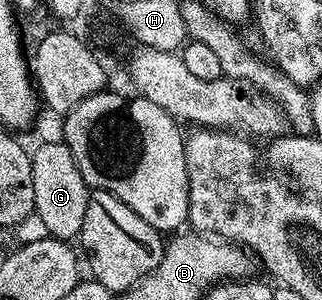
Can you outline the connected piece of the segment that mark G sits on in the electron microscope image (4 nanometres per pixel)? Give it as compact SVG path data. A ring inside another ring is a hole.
M48 140L36 149L32 148L30 152L35 214L42 218L51 239L72 242L79 237L82 230L82 218L86 218L86 202L90 189L78 170L74 154L70 154L67 144L56 140Z

